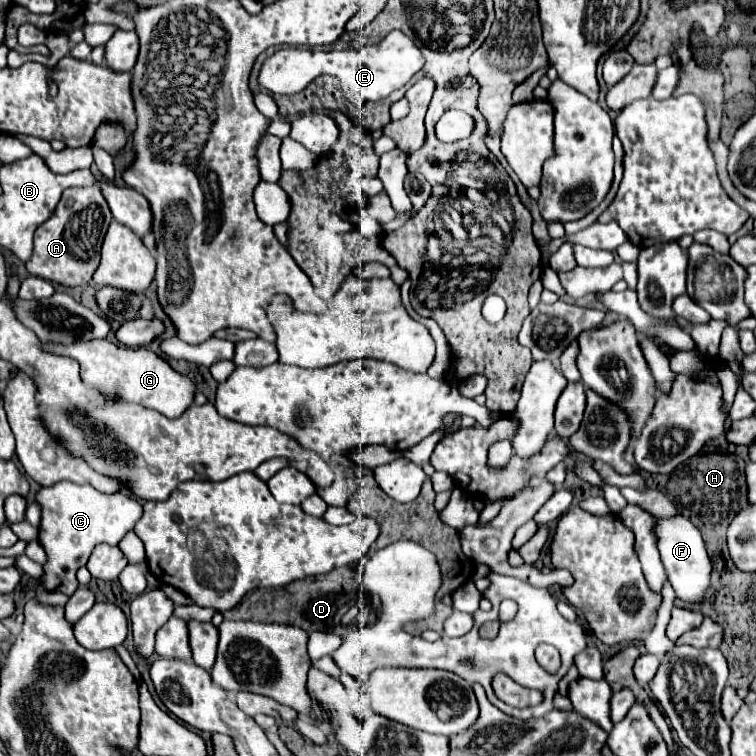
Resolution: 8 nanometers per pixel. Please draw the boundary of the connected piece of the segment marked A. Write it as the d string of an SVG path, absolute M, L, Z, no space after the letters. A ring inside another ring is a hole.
M97 185L65 189L53 215L35 231L33 255L25 263L27 271L35 277L57 281L61 285L85 285L91 281L99 257L101 241L105 239L111 223L111 211Z

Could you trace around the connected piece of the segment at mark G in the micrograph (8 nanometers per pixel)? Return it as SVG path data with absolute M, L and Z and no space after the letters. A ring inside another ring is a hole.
M93 339L87 343L77 343L69 347L61 345L45 345L45 349L57 353L57 355L69 355L77 361L81 361L81 377L85 383L97 387L101 393L111 393L121 397L123 401L139 403L149 409L157 409L165 417L179 417L191 403L195 395L193 383L179 375L169 367L169 363L147 349L131 349L123 345L109 343L105 339Z

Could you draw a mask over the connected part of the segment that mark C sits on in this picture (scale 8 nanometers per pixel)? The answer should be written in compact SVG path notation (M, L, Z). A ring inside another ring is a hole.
M69 481L41 487L35 501L41 507L39 543L47 553L47 563L43 565L43 575L39 579L31 577L29 583L23 585L23 593L35 591L41 585L47 591L59 591L71 597L79 587L75 573L87 563L95 545L117 545L125 537L125 533L135 527L143 513L143 505L121 491L107 495L93 489L91 485L75 485Z

